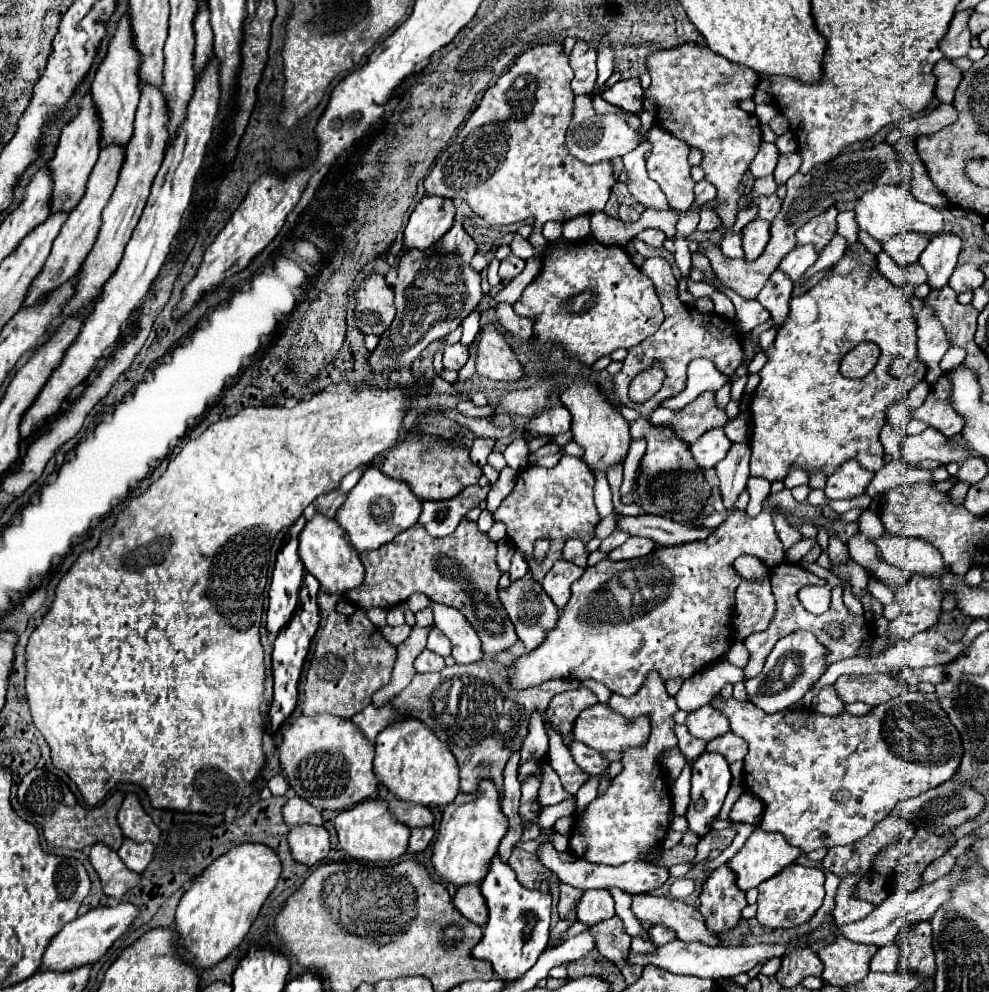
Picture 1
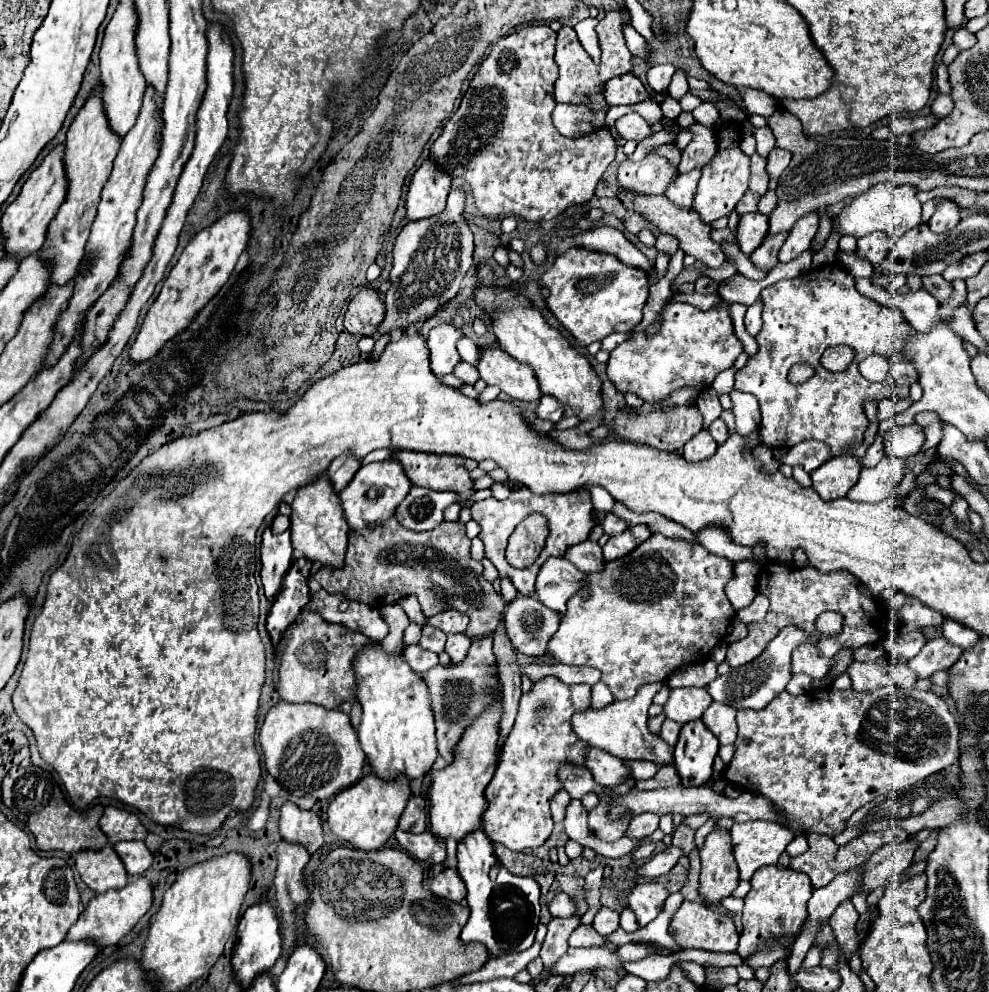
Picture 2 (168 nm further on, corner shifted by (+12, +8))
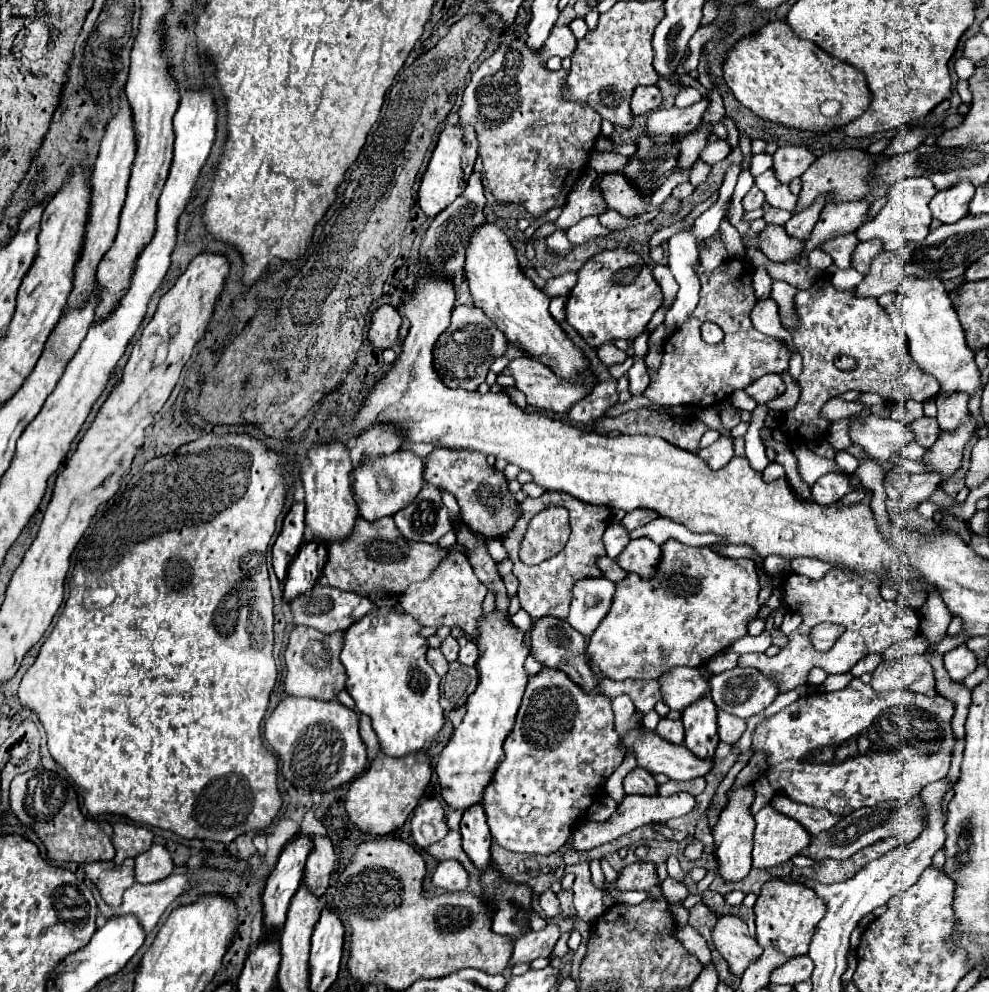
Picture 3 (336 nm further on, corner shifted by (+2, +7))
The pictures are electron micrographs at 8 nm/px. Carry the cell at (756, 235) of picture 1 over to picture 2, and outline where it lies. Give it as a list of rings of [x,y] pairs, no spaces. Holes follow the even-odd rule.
[[[756,212],[756,214],[746,214],[740,218],[736,238],[738,238],[740,250],[746,256],[750,256],[762,244],[766,234],[768,234],[768,216]]]

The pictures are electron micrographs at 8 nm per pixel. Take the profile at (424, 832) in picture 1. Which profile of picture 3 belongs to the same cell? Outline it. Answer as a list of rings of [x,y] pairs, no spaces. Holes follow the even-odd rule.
[[[450,831],[444,839],[440,839],[438,843],[432,843],[430,847],[424,849],[428,855],[432,855],[436,861],[446,861],[446,859],[456,859],[464,865],[464,869],[468,873],[474,871],[474,865],[470,865],[468,855],[462,849],[462,841],[460,841],[460,833]]]

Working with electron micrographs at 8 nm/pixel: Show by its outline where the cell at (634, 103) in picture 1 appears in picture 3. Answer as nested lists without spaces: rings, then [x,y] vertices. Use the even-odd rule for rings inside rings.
[[[650,85],[650,87],[636,87],[634,95],[632,95],[632,113],[634,115],[642,115],[642,113],[650,113],[654,111],[658,105],[662,103],[662,95],[658,91],[658,87]]]

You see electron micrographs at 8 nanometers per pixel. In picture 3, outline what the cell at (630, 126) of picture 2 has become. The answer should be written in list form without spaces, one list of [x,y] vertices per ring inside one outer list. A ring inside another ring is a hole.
[[[706,99],[690,105],[686,109],[656,109],[648,115],[646,121],[646,135],[678,135],[692,131],[706,111]]]

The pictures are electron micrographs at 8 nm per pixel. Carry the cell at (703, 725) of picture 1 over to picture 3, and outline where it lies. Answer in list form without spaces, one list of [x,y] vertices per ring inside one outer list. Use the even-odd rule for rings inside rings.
[[[676,667],[660,677],[664,701],[674,711],[684,711],[690,703],[706,697],[710,693],[710,685],[702,679],[698,669]]]

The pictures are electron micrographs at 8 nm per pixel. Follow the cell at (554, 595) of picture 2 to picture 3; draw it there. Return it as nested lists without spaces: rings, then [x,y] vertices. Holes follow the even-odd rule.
[[[606,577],[600,579],[578,579],[572,591],[568,623],[580,631],[584,637],[590,637],[598,623],[606,617],[614,595],[614,583]]]

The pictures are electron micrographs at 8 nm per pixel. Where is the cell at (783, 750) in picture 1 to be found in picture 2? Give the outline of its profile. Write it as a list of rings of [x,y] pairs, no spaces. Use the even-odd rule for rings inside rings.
[[[884,686],[874,692],[834,688],[820,688],[800,696],[782,692],[760,712],[738,710],[736,722],[736,754],[722,778],[730,784],[738,784],[742,790],[768,796],[776,808],[788,816],[788,828],[796,834],[838,834],[856,808],[868,804],[876,796],[908,788],[930,774],[942,772],[956,764],[960,756],[958,724],[946,700],[930,690]]]

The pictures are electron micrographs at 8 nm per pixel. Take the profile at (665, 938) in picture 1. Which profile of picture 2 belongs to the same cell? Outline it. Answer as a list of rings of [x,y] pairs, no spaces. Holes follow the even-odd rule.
[[[638,882],[628,896],[630,910],[636,914],[638,924],[640,926],[650,924],[662,910],[668,896],[670,892],[660,882]]]

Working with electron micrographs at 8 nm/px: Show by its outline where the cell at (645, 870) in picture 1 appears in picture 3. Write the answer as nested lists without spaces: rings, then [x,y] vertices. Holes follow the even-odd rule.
[[[692,839],[684,849],[684,857],[690,861],[696,861],[700,855],[702,855],[702,843],[698,839]]]

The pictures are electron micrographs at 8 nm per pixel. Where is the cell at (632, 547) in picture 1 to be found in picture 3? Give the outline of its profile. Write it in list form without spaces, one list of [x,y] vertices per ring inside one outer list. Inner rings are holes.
[[[638,537],[626,545],[626,549],[616,557],[616,563],[628,573],[638,573],[640,577],[648,579],[650,575],[654,575],[658,559],[660,559],[660,545],[656,545],[648,537]]]

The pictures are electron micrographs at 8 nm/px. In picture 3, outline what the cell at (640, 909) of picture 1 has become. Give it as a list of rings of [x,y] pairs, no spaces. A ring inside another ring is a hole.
[[[720,915],[716,919],[716,925],[712,927],[712,941],[722,957],[726,957],[730,971],[736,975],[742,975],[748,963],[762,953],[762,947],[750,937],[744,919],[734,915]]]

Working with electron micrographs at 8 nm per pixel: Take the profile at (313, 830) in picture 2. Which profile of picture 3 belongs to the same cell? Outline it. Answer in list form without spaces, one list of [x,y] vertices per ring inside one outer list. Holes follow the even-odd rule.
[[[310,835],[312,839],[312,851],[306,859],[306,869],[304,869],[304,879],[306,885],[316,893],[324,895],[330,883],[330,875],[334,871],[334,847],[332,839],[328,835]]]

